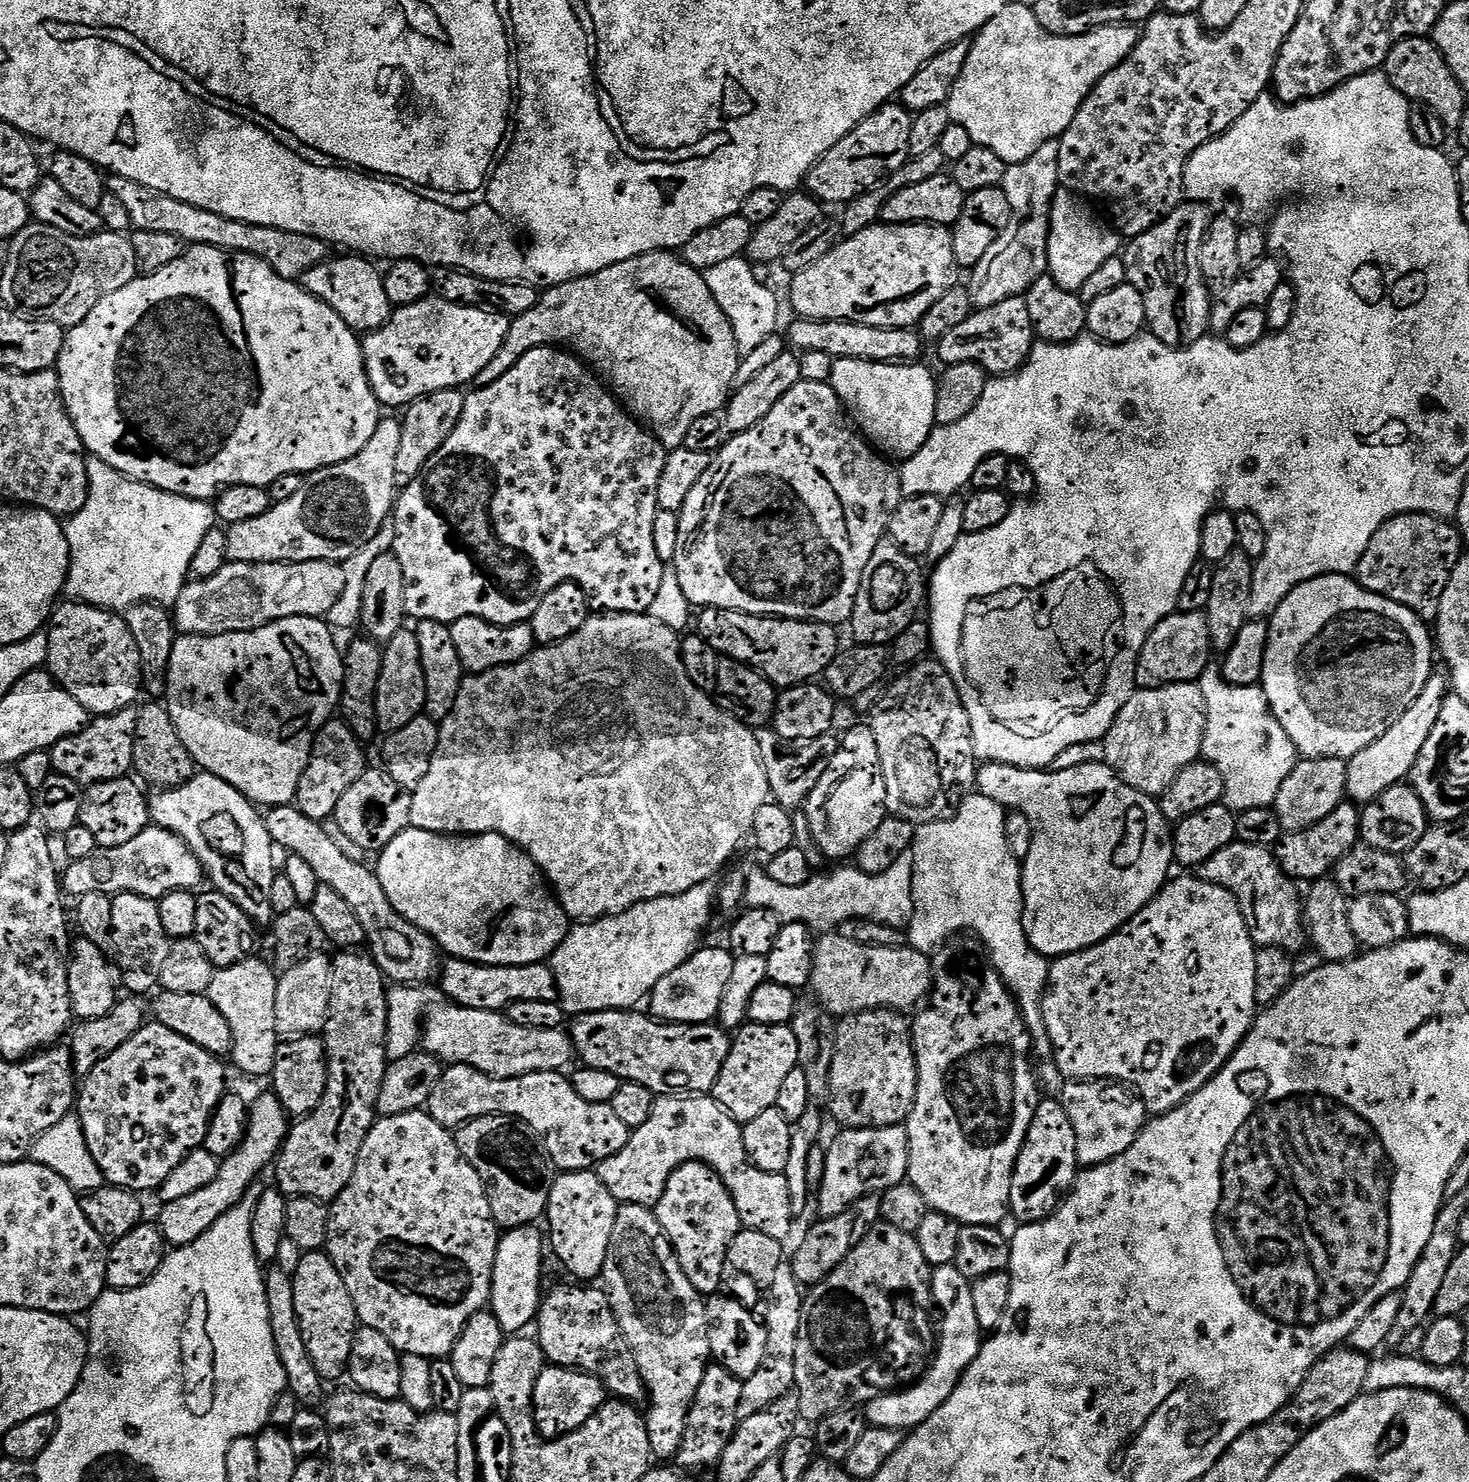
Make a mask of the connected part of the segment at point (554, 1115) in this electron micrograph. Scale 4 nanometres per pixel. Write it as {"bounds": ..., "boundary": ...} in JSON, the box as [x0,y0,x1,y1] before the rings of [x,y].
{"bounds":[426,1064,630,1173],"boundary":[[[454,1064],[445,1067],[442,1078],[438,1078],[438,1086],[434,1086],[434,1094],[430,1094],[426,1111],[434,1118],[434,1122],[449,1130],[461,1128],[463,1124],[469,1124],[474,1118],[483,1116],[510,1116],[521,1120],[547,1144],[552,1163],[561,1173],[587,1172],[595,1169],[606,1158],[618,1154],[618,1150],[626,1146],[630,1129],[626,1122],[622,1122],[622,1118],[618,1118],[618,1114],[614,1114],[611,1104],[586,1102],[586,1098],[582,1098],[582,1094],[574,1090],[571,1079],[564,1075],[563,1071],[531,1072],[525,1076],[511,1076],[509,1080],[501,1080],[465,1064]]]}

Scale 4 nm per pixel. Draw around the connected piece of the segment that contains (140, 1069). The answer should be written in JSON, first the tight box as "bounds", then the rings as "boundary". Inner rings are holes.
{"bounds":[74,1022,226,1194],"boundary":[[[148,1022],[138,1030],[138,1034],[134,1034],[134,1038],[130,1038],[130,1042],[118,1046],[118,1050],[114,1050],[114,1054],[110,1054],[110,1058],[102,1058],[102,1062],[98,1062],[98,1066],[94,1066],[94,1070],[90,1070],[90,1074],[83,1077],[78,1088],[78,1099],[74,1108],[80,1118],[86,1146],[90,1150],[94,1162],[98,1162],[98,1170],[102,1170],[105,1181],[111,1187],[128,1188],[137,1194],[155,1193],[160,1184],[166,1182],[166,1178],[170,1178],[171,1172],[176,1169],[178,1162],[182,1162],[182,1158],[186,1158],[188,1152],[204,1147],[204,1139],[206,1138],[206,1130],[210,1126],[212,1111],[218,1106],[218,1102],[224,1097],[226,1091],[224,1064],[225,1061],[221,1057],[211,1056],[209,1052],[202,1050],[202,1046],[194,1046],[194,1042],[182,1038],[182,1034],[174,1034],[174,1030],[166,1030],[166,1026]]]}

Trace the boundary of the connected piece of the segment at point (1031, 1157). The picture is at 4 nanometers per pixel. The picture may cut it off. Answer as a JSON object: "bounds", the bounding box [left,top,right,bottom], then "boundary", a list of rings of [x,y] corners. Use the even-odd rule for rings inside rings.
{"bounds":[1011,1099,1081,1225],"boundary":[[[1041,1099],[1030,1122],[1026,1142],[1018,1154],[1012,1179],[1011,1215],[1017,1216],[1021,1225],[1042,1223],[1043,1220],[1060,1211],[1061,1204],[1072,1191],[1076,1184],[1076,1177],[1081,1171],[1078,1138],[1074,1134],[1070,1114],[1066,1114],[1063,1103],[1059,1099]]]}

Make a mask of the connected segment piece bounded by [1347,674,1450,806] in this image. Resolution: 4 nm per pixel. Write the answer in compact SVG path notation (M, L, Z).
M1433 674L1426 682L1422 694L1418 694L1414 706L1410 706L1410 710L1406 710L1406 714L1402 714L1402 718L1398 718L1398 722L1394 722L1394 726L1390 726L1390 730L1382 734L1382 738L1370 742L1366 750L1358 750L1358 754L1354 754L1352 759L1347 761L1347 795L1357 805L1370 803L1386 790L1411 777L1414 762L1418 762L1418 754L1422 754L1422 746L1426 746L1426 738L1430 738L1430 730L1434 730L1434 722L1438 722L1438 714L1442 714L1442 702L1449 695L1449 677Z

